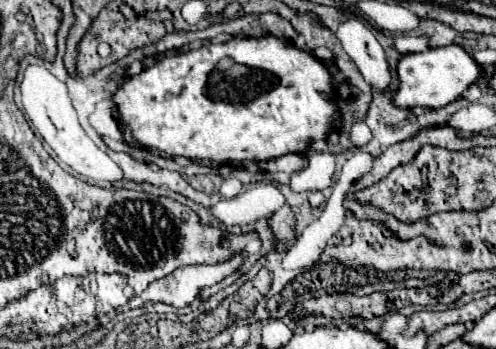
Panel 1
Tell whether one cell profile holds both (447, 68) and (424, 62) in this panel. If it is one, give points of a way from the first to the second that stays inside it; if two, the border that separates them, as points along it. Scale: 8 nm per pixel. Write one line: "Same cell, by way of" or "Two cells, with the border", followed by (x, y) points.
Same cell, by way of (437, 62)

